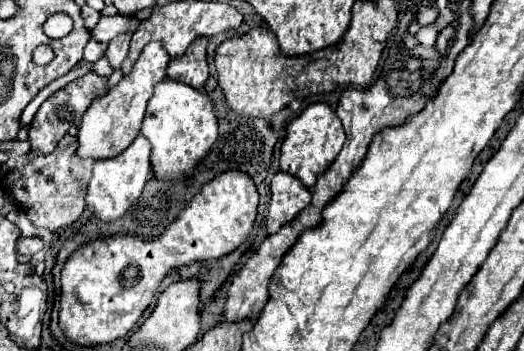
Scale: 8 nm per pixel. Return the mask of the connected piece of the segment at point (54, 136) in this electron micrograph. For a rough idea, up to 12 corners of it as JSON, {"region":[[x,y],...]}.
{"region":[[87,72],[53,92],[29,126],[31,152],[47,156],[107,78]]}

